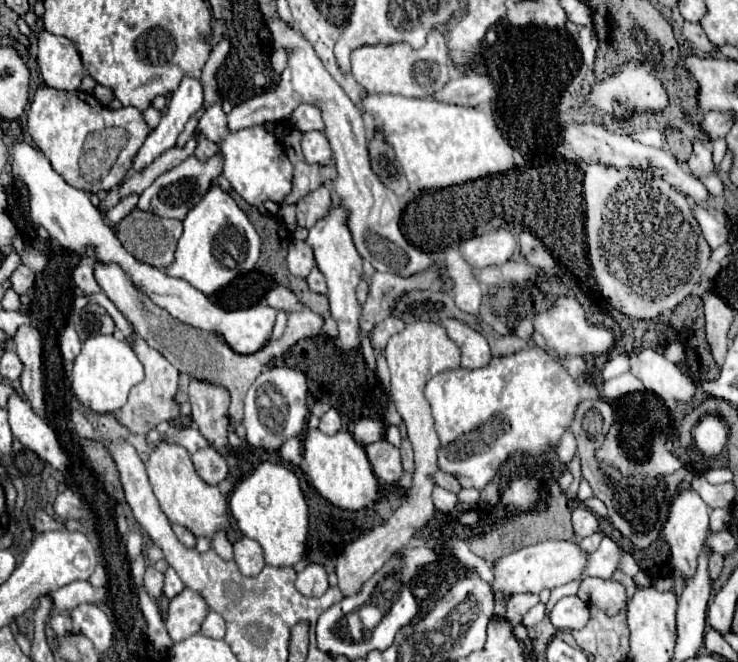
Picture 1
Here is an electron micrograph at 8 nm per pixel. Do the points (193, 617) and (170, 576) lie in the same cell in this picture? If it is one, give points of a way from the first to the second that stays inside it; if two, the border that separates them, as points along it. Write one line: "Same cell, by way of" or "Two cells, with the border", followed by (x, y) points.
Two cells, with the border (167, 601), (177, 598), (177, 595), (180, 595), (185, 590), (185, 587)

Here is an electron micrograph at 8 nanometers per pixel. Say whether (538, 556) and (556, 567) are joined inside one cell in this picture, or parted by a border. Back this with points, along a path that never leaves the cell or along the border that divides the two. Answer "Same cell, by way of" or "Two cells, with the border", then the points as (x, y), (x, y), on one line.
Same cell, by way of (545, 567)

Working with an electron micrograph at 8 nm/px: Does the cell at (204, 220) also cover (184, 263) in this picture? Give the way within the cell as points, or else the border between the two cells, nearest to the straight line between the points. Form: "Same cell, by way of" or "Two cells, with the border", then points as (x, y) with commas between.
Same cell, by way of (196, 242)

